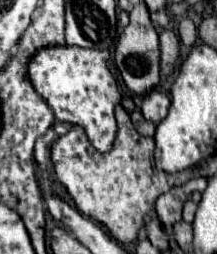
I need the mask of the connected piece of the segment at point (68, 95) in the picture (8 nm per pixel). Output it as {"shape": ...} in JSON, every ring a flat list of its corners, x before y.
{"shape":[[77,46,41,48,29,62,29,78,35,90,53,108,57,120,77,124,85,130,91,144,99,152,109,152,115,136,115,106,121,104,117,82,107,68,107,50,87,50]]}

